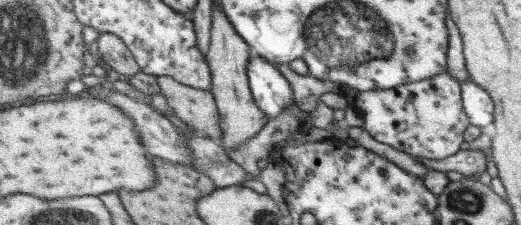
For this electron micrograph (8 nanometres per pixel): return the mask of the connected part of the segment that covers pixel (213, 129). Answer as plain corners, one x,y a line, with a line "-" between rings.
158,76
158,83
176,116
196,131
218,141
222,139
222,118
211,90
196,89
170,76

